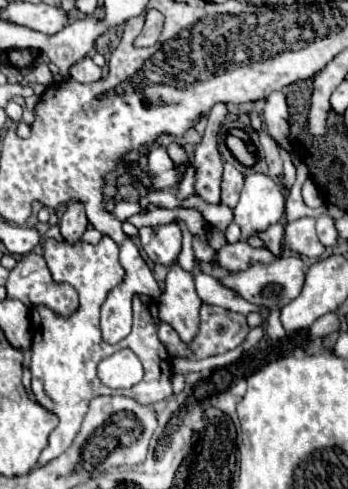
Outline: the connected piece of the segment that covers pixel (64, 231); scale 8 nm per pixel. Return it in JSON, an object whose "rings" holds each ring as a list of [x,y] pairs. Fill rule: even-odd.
{"rings":[[[72,201],[60,219],[60,235],[66,243],[78,243],[82,233],[88,227],[88,219],[84,213],[84,205],[80,201]]]}

